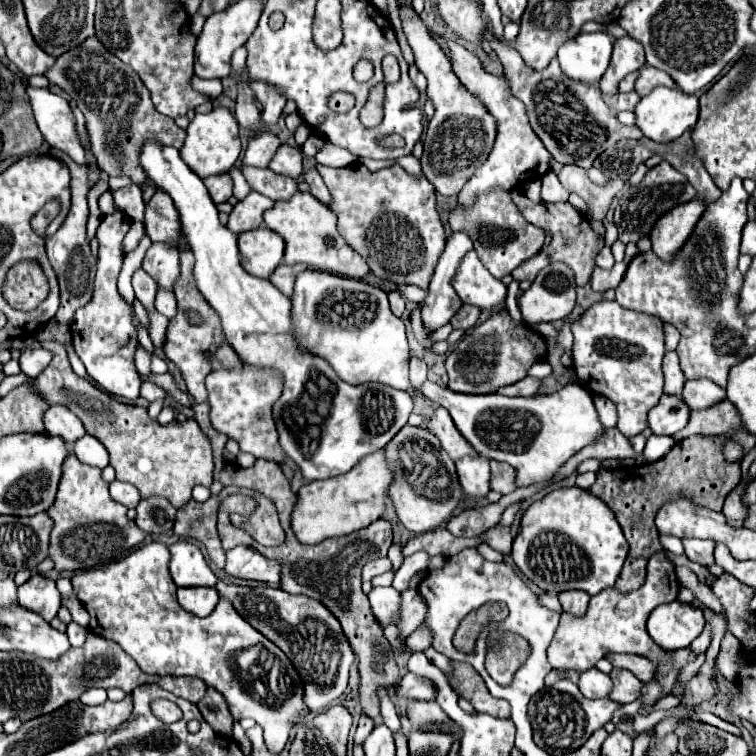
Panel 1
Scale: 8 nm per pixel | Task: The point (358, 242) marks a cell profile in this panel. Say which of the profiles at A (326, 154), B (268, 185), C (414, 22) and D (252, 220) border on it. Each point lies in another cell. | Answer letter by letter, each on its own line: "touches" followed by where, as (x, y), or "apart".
A: touches (337, 166)
B: apart
C: touches (430, 182)
D: apart

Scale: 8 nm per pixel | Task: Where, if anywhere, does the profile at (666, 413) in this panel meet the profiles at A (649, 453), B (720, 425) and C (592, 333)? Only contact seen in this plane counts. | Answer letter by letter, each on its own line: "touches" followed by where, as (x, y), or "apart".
A: touches (663, 435)
B: touches (685, 424)
C: touches (650, 409)

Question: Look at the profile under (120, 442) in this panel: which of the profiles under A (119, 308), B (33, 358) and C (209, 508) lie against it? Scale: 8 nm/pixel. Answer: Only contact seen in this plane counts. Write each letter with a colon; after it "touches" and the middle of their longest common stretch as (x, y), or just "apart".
A: touches (106, 391)
B: touches (49, 362)
C: touches (185, 504)

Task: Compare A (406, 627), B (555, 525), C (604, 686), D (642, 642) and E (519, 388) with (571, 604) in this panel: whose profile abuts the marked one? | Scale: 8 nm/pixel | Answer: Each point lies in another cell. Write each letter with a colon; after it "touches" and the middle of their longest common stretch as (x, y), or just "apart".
A: apart
B: touches (575, 589)
C: apart
D: touches (576, 615)
E: apart

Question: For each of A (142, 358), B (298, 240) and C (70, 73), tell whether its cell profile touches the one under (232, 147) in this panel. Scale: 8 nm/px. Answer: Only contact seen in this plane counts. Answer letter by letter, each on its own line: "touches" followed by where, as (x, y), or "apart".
A: apart
B: apart
C: touches (184, 139)

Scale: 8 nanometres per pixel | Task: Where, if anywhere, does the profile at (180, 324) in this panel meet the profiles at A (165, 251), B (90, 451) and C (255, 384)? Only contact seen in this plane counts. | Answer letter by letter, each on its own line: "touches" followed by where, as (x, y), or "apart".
A: touches (179, 270)
B: apart
C: touches (205, 385)

